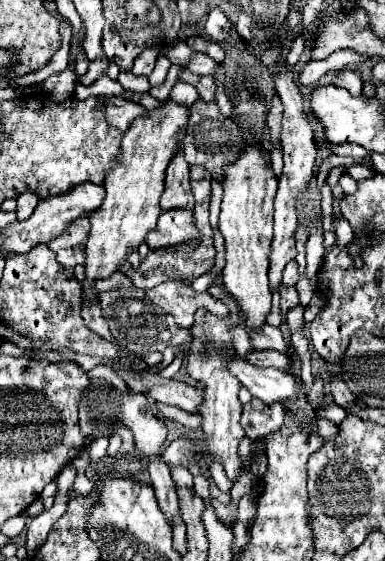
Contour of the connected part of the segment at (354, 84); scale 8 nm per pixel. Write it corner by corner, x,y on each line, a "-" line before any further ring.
351,68
339,70
339,74
333,78
333,84
337,88
349,90
353,96
359,96
361,94
361,76
359,76
357,70
351,70

